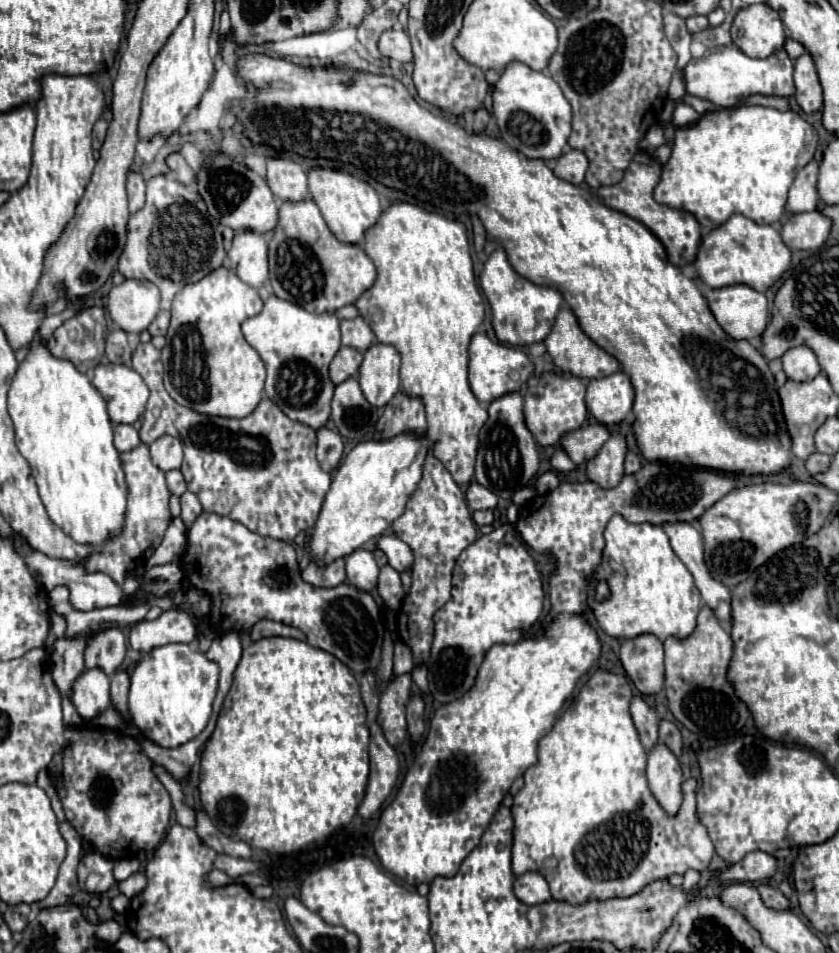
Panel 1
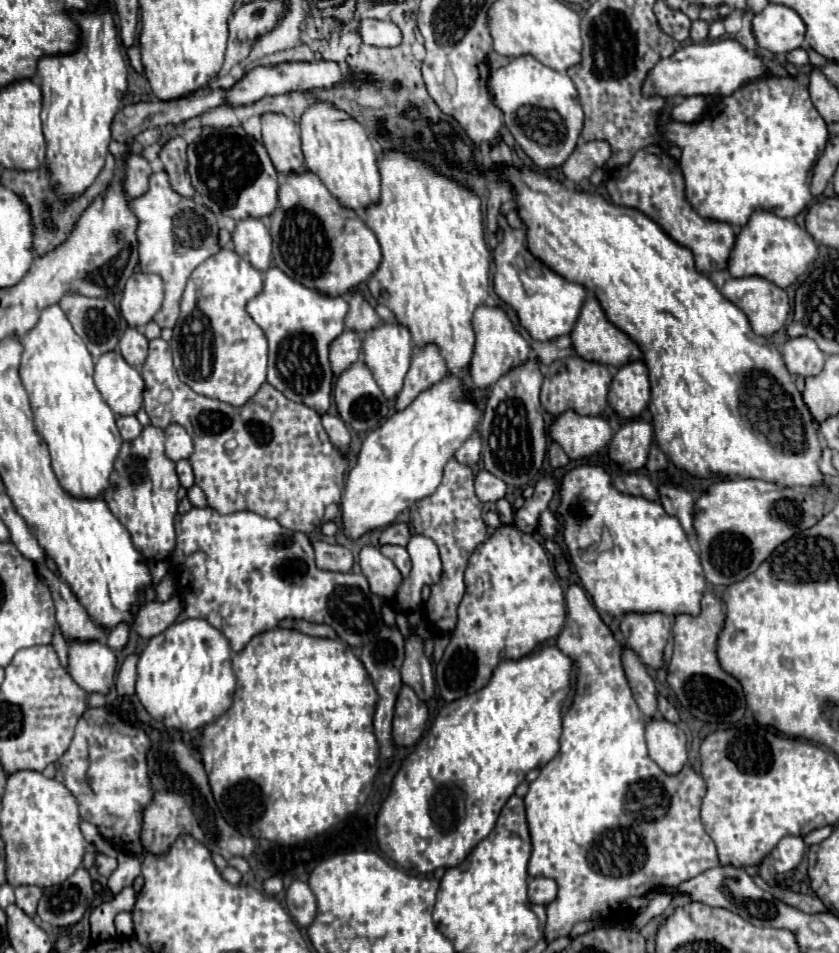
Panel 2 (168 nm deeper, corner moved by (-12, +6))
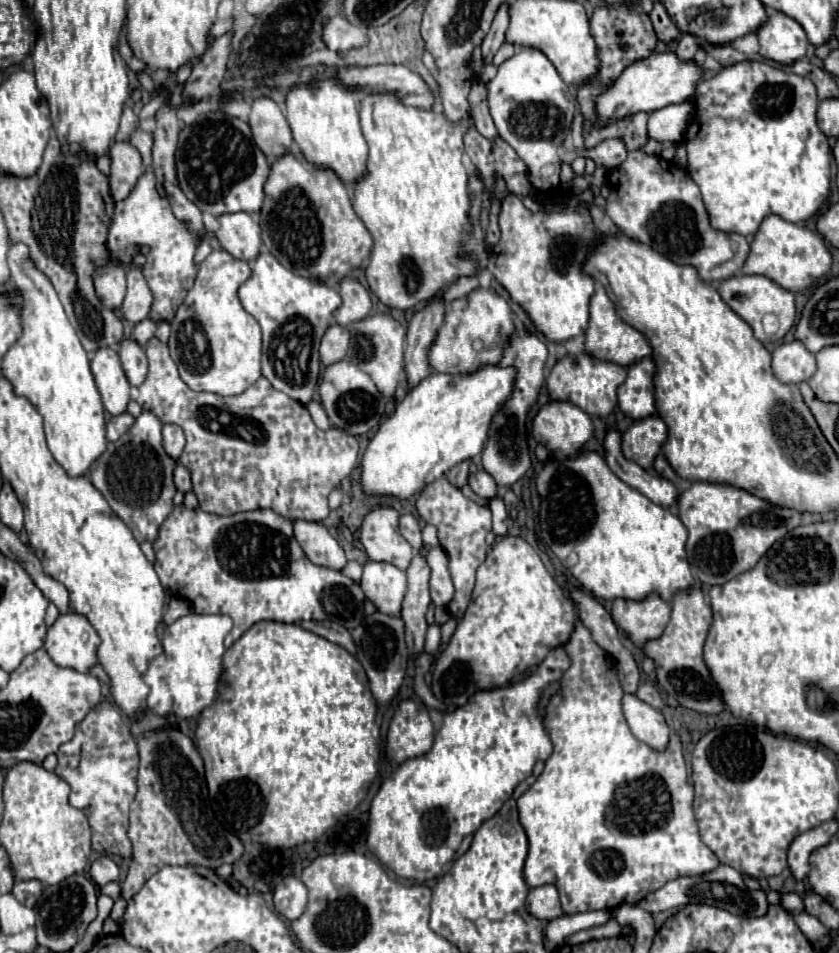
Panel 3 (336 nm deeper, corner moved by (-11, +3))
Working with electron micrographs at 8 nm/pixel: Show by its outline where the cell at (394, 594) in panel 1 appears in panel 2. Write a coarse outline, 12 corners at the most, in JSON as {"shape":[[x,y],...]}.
{"shape":[[384,544],[380,552],[396,564],[402,576],[410,572],[404,546]]}

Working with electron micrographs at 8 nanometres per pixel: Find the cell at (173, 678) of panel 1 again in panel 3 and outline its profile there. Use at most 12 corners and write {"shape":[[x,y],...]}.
{"shape":[[227,615],[167,627],[147,707],[193,719],[221,685]]}

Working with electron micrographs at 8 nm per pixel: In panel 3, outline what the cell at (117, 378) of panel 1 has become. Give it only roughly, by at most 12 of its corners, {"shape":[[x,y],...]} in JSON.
{"shape":[[99,349],[91,371],[111,415],[125,413],[131,385],[117,351]]}

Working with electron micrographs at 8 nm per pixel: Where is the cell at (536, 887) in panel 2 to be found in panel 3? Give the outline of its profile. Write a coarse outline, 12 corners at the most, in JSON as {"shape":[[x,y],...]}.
{"shape":[[557,887],[529,889],[527,911],[541,921],[561,917]]}

